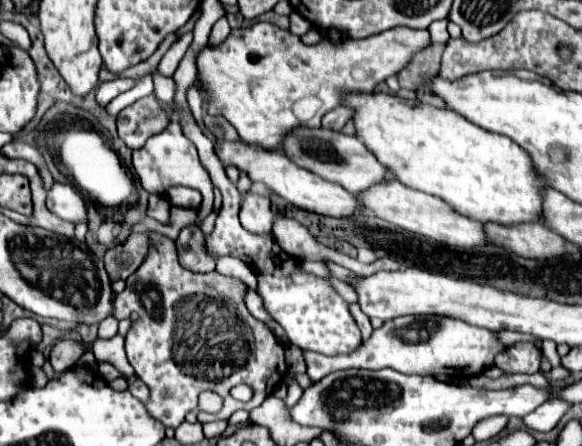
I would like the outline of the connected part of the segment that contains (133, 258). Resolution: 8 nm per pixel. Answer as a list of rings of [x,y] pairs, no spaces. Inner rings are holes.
[[[132,234],[126,242],[108,248],[104,254],[104,266],[110,280],[126,280],[146,258],[148,246],[146,234]]]

